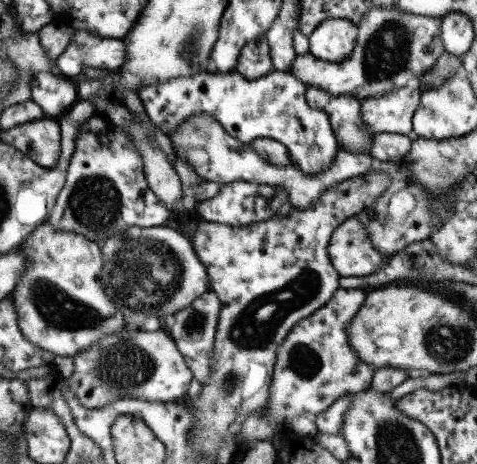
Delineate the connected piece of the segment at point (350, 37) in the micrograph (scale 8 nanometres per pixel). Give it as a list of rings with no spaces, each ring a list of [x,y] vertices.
[[[327,18],[311,32],[309,52],[321,61],[344,61],[355,48],[357,32],[357,26],[349,20]]]

